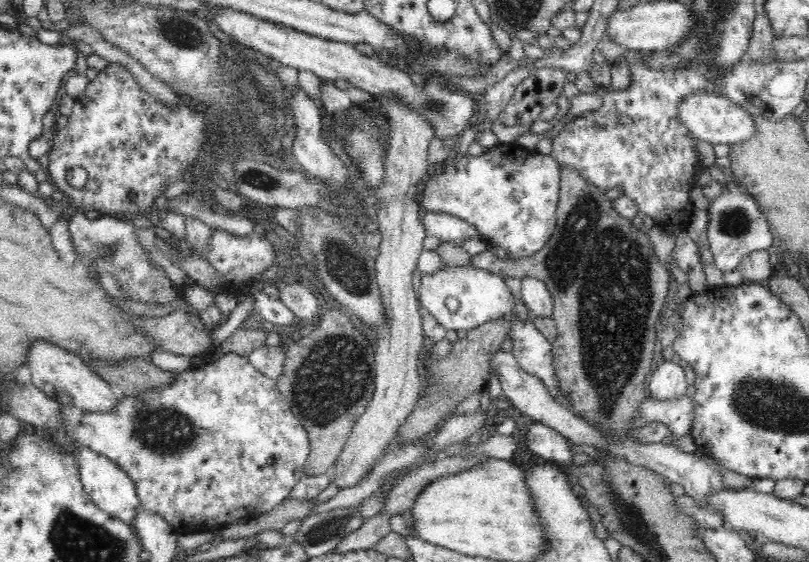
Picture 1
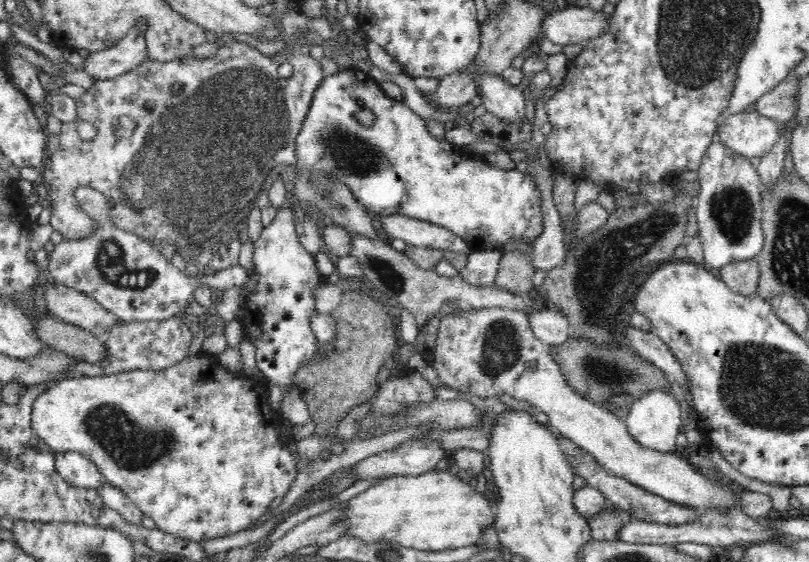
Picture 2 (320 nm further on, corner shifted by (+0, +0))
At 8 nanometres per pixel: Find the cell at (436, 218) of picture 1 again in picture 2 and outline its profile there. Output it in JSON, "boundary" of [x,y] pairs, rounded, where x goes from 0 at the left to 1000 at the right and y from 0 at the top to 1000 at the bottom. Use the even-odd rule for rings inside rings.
{"boundary":[[[492,381],[464,384],[466,400],[482,425],[494,423],[503,436],[534,440],[535,443],[578,450],[583,445],[559,411],[524,390]]]}

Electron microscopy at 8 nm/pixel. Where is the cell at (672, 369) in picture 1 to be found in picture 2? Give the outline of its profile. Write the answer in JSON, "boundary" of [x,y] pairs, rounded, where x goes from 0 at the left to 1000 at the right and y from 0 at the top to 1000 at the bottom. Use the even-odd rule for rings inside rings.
{"boundary":[[[810,690],[784,712],[773,751],[779,774],[794,792],[821,804],[831,804],[836,794],[836,776],[841,770],[843,726],[831,694]]]}

